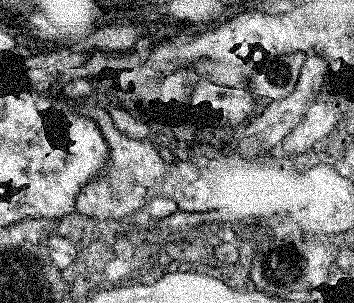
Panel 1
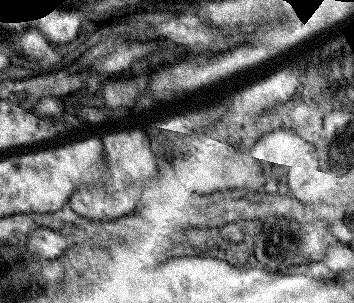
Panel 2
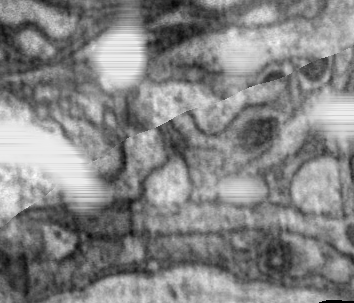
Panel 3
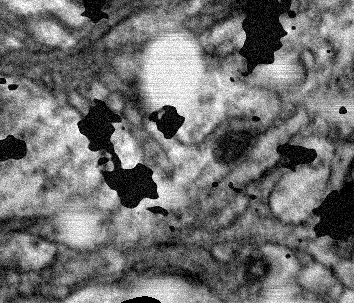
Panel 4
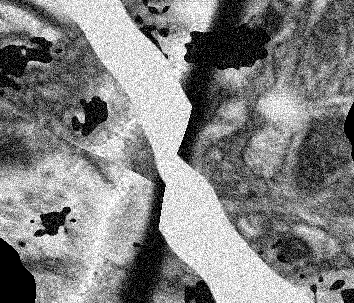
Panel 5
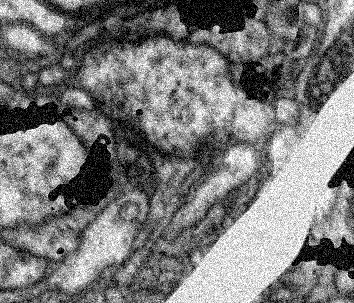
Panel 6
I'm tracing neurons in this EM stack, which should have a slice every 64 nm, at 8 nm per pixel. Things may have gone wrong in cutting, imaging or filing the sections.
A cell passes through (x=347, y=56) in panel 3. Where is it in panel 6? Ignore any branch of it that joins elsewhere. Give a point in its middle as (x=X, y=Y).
(x=311, y=13)

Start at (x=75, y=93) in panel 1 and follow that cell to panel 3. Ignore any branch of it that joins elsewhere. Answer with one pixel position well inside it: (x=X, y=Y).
(x=48, y=92)

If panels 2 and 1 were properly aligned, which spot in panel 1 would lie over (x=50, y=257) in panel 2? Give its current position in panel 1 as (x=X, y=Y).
(x=60, y=267)

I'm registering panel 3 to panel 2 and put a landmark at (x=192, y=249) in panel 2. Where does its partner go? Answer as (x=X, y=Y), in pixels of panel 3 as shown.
(x=193, y=253)

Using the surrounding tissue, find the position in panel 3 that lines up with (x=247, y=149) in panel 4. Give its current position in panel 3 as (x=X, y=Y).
(x=267, y=138)

